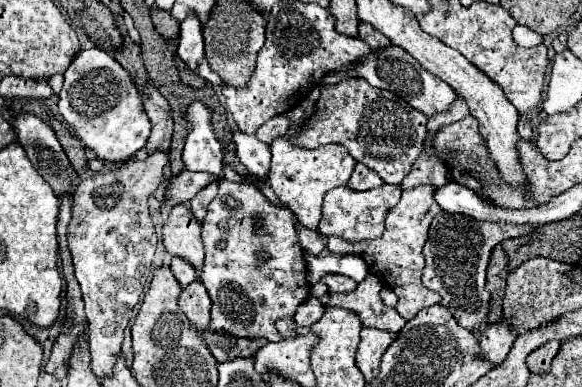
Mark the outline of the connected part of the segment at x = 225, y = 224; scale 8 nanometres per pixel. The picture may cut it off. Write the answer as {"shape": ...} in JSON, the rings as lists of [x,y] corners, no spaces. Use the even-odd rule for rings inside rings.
{"shape":[[[219,180],[219,192],[207,206],[207,216],[203,220],[203,244],[205,244],[205,264],[199,280],[207,288],[213,308],[211,308],[211,330],[225,330],[241,338],[265,338],[269,342],[281,342],[281,334],[275,328],[275,320],[291,318],[297,306],[309,296],[311,284],[305,278],[303,250],[295,240],[295,216],[289,208],[271,206],[259,188],[253,184],[235,184],[229,180]],[[255,216],[263,218],[263,226],[255,226]],[[255,252],[269,252],[269,260],[259,260]]]}

